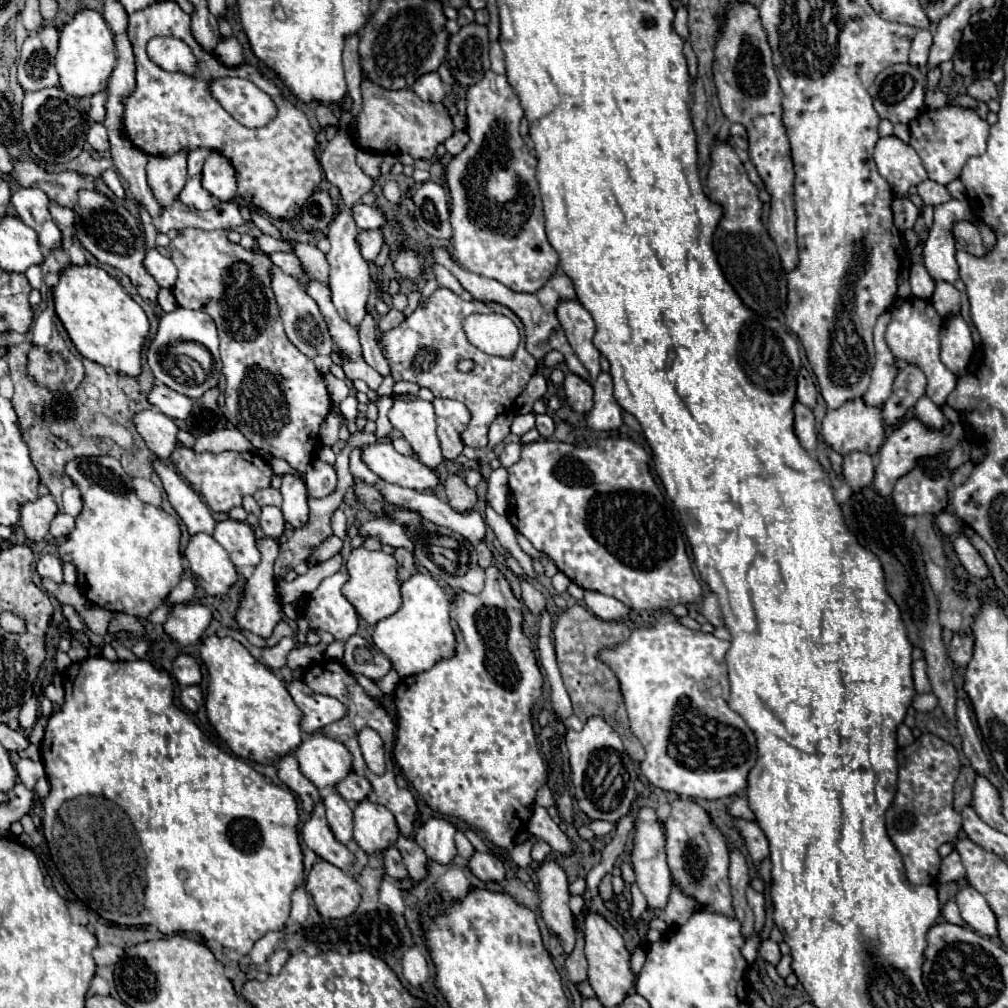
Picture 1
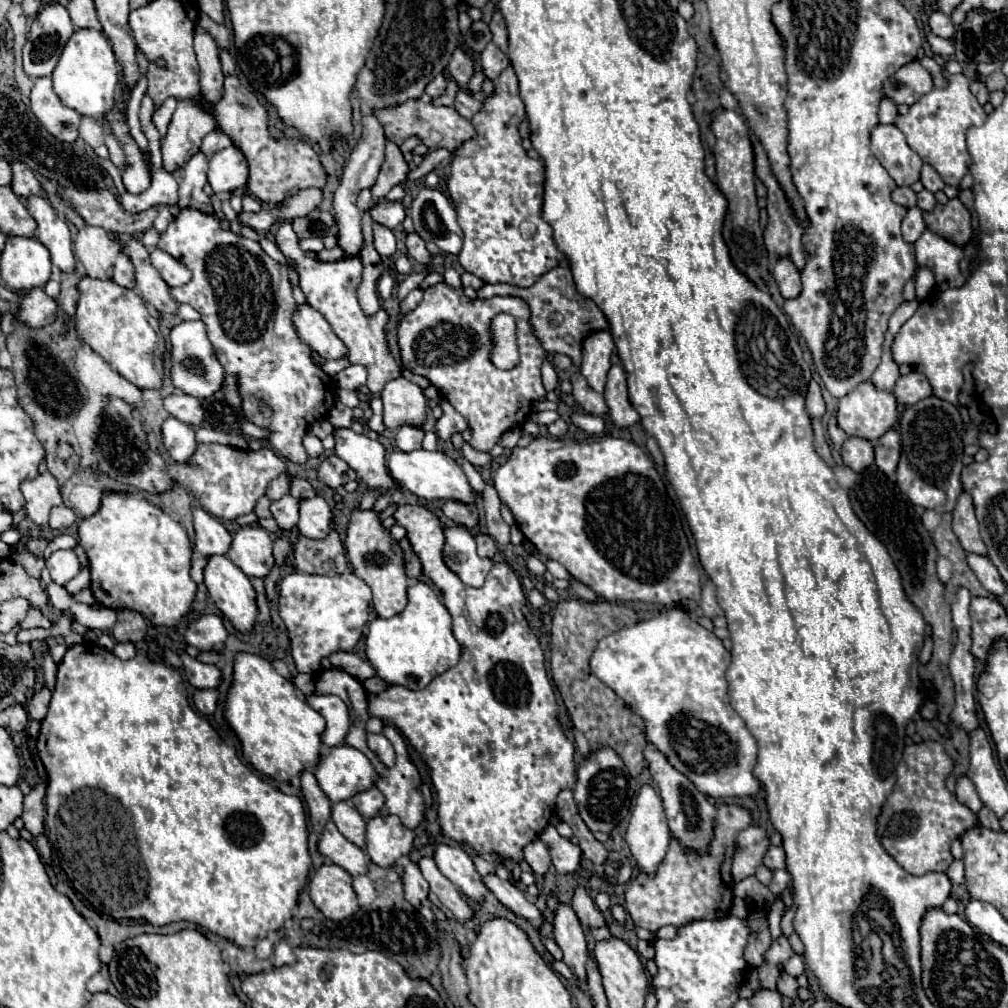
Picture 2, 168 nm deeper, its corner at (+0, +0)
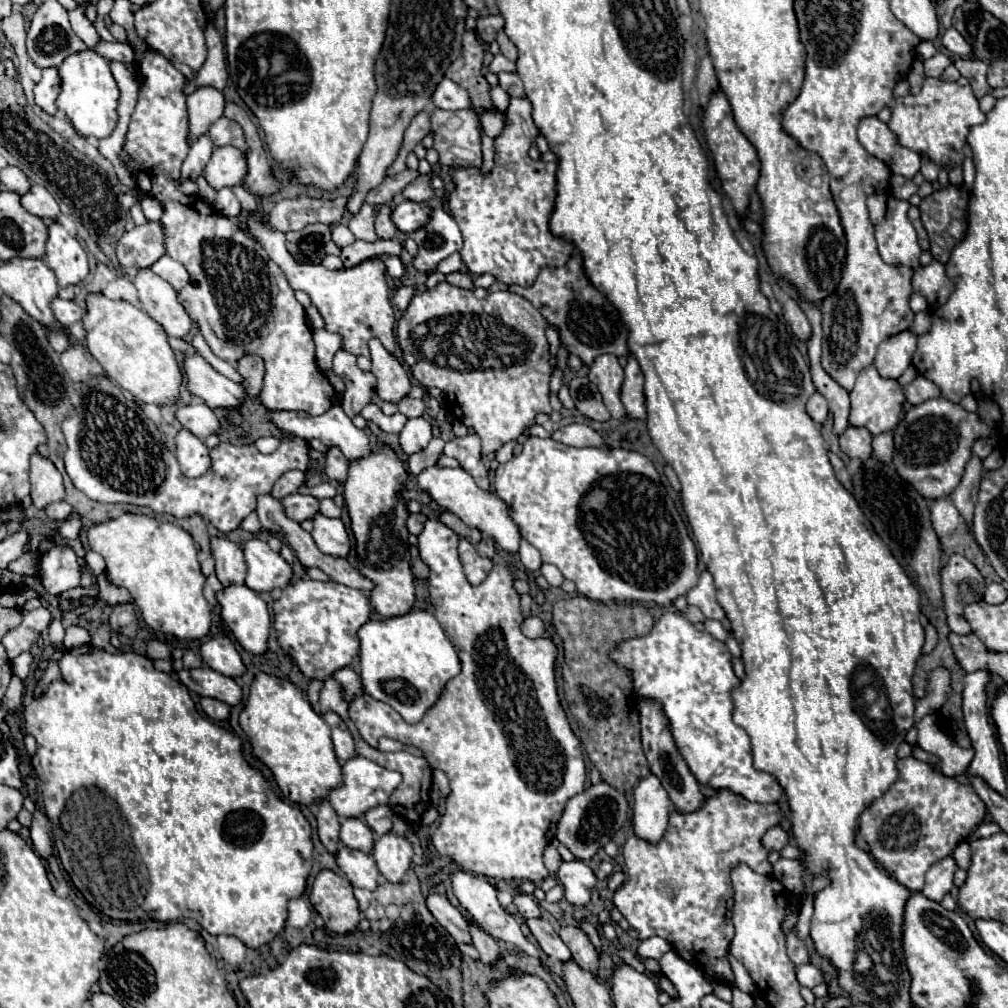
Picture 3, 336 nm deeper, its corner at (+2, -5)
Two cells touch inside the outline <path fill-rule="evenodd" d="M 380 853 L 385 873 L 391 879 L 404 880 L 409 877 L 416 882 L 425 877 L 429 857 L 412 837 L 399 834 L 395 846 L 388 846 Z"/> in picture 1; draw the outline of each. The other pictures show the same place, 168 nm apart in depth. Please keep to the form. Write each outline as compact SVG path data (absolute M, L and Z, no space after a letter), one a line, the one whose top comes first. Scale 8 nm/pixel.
M401 834L397 838L395 846L400 852L409 878L415 882L421 881L425 877L427 861L429 861L424 849L420 848L420 845L416 844L412 837L406 838L405 835Z
M388 846L386 849L380 852L383 858L383 868L387 876L391 879L404 880L408 878L408 871L404 866L403 859L400 856L400 852L396 849L396 846Z

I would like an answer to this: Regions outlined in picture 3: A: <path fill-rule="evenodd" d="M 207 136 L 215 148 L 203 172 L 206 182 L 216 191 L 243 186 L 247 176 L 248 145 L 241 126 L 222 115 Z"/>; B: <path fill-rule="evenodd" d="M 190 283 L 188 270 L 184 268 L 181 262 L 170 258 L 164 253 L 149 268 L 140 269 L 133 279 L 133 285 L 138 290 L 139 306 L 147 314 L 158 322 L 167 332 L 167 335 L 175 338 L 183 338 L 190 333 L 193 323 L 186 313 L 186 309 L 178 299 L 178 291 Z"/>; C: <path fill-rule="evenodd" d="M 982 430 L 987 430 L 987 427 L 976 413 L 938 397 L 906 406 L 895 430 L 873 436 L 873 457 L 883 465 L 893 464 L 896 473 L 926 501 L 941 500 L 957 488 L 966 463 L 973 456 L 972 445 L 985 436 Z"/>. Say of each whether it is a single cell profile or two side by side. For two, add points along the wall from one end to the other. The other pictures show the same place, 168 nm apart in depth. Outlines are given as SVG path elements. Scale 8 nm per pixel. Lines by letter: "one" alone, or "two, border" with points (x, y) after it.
A: two, border (215, 148), (221, 145), (232, 144), (245, 153)
B: two, border (150, 267), (153, 273), (165, 279), (177, 291)
C: two, border (893, 431), (893, 447), (892, 463)

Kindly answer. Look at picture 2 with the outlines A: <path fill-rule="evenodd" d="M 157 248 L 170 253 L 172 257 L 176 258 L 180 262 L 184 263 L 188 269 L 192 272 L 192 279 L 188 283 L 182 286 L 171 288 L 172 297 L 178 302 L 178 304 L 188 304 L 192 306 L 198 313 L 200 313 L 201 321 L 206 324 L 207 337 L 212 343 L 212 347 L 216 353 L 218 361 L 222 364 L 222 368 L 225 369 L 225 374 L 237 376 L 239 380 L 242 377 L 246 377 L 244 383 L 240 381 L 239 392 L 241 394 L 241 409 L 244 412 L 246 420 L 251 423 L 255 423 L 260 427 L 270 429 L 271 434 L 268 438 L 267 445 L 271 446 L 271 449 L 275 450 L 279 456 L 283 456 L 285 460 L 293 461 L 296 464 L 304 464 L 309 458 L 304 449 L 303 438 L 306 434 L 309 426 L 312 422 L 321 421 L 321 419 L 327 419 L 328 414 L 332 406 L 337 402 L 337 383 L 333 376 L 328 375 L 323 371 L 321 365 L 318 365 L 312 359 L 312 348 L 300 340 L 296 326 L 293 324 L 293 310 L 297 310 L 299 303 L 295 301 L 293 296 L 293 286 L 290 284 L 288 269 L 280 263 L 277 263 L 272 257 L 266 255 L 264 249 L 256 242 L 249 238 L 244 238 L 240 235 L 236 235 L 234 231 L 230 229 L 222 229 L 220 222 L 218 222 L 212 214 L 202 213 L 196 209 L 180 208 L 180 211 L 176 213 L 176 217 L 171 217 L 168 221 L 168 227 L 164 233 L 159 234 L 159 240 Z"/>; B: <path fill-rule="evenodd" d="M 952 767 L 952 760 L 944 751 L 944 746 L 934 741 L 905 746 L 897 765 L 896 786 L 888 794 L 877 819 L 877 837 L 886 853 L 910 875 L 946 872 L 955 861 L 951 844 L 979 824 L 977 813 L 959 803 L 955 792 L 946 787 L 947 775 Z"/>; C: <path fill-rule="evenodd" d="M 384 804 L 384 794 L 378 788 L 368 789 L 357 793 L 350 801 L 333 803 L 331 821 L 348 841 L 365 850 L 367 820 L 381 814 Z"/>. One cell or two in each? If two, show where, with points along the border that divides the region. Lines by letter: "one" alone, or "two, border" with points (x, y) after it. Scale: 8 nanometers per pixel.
A: one
B: one
C: two, border (350, 801), (350, 804), (366, 820)

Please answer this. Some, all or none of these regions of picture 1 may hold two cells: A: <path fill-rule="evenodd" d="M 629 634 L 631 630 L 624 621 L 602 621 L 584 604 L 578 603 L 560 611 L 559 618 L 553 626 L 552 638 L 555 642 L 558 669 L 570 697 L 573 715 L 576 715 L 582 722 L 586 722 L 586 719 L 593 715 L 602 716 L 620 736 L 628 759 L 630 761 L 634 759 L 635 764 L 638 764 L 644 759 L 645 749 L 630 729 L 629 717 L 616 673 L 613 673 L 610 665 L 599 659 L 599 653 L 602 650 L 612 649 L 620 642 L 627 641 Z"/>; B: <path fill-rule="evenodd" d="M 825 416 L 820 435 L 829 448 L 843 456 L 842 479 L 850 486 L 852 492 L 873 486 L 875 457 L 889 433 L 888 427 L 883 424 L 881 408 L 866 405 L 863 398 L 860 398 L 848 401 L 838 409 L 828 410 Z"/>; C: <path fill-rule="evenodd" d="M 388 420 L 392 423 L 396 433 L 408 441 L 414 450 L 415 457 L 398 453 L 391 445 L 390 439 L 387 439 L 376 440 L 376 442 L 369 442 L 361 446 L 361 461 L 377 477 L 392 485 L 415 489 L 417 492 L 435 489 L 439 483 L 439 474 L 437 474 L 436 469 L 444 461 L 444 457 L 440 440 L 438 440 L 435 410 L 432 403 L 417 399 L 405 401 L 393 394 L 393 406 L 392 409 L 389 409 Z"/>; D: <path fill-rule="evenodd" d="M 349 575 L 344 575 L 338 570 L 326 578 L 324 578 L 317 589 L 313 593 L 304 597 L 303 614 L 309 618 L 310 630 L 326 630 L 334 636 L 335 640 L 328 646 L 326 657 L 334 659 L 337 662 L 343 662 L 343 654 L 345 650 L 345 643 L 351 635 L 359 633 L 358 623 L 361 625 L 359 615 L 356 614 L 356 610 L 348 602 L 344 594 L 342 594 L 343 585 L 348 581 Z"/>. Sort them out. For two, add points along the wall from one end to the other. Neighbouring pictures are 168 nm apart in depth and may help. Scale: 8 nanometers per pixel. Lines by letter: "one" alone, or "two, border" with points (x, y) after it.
A: one
B: two, border (843, 456), (858, 450), (867, 452), (874, 457)
C: two, border (414, 457), (425, 465), (435, 470)
D: one

